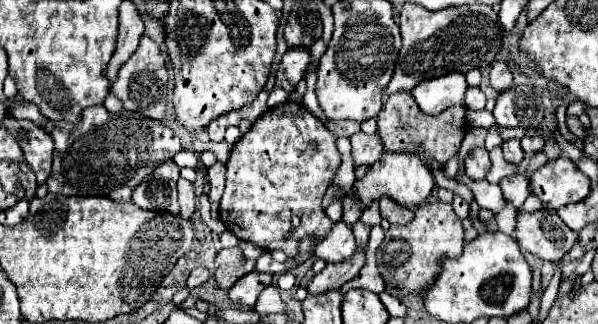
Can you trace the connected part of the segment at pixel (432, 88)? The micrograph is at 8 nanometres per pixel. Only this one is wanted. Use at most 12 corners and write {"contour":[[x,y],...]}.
{"contour":[[464,74],[420,82],[412,96],[424,114],[464,106]]}

